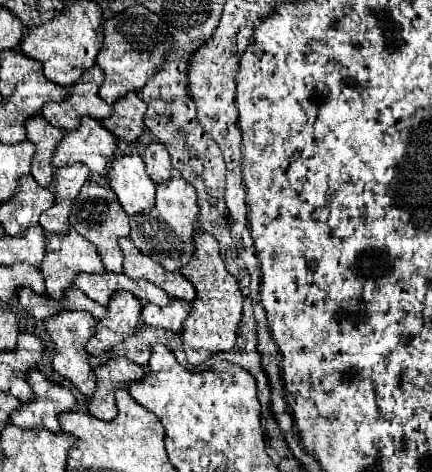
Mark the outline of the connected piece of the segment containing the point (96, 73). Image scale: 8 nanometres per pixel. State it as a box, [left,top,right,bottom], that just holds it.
[42,65,112,133]

